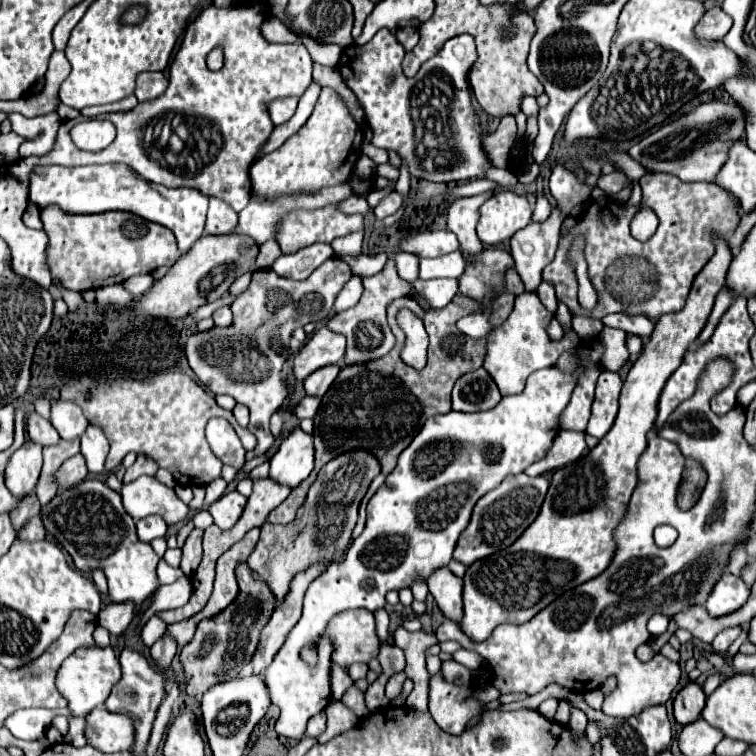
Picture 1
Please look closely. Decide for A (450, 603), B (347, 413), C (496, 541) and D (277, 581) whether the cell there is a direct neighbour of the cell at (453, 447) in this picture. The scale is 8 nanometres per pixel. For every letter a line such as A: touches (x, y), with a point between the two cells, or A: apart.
A: touches (435, 568)
B: touches (415, 436)
C: touches (475, 505)
D: touches (344, 552)

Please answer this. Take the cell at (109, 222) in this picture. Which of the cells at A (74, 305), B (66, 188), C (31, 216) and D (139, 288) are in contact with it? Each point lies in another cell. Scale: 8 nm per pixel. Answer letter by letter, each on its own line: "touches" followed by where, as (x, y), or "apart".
A: touches (71, 290)
B: touches (120, 211)
C: touches (41, 219)
D: touches (137, 275)

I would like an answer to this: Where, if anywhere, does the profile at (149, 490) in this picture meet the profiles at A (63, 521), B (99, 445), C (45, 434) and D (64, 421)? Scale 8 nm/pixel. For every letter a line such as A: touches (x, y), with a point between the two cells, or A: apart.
A: touches (124, 508)
B: apart
C: apart
D: apart

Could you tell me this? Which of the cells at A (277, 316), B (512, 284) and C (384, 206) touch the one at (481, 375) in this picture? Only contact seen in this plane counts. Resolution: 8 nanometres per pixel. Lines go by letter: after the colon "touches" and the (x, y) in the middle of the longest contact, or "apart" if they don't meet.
A: apart
B: apart
C: apart

